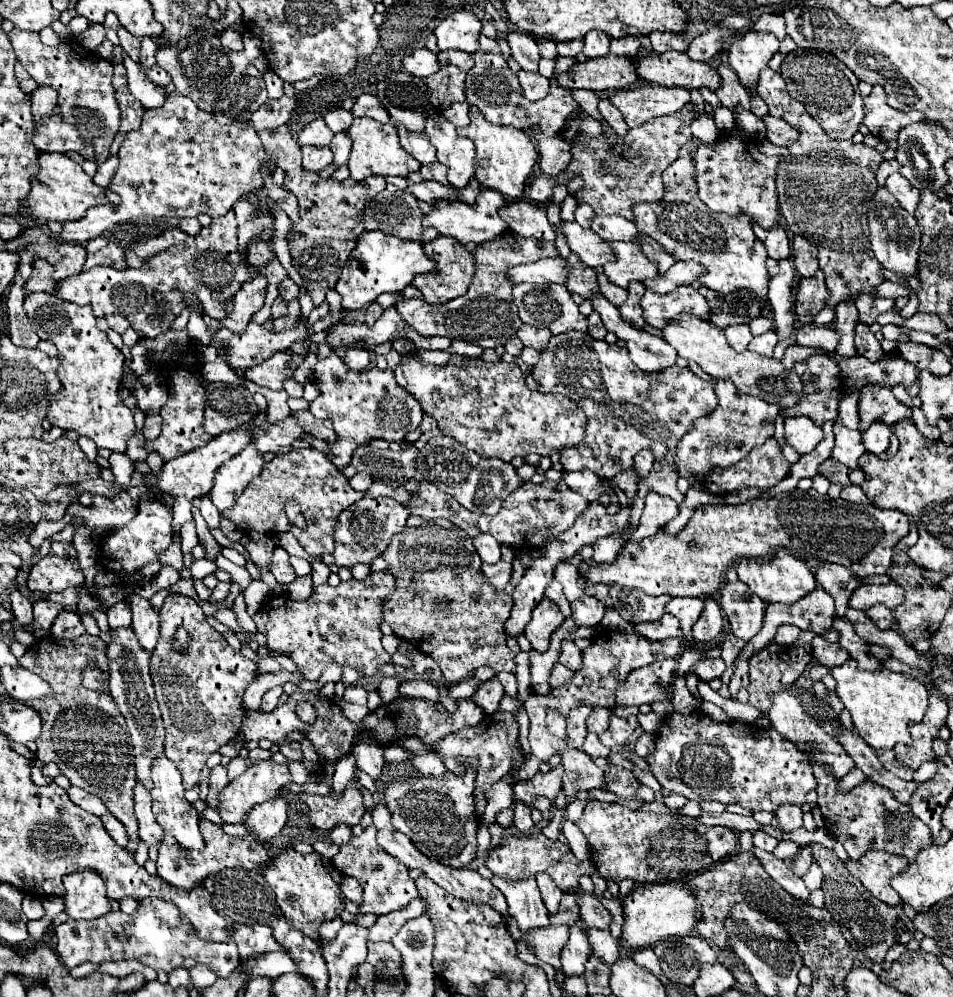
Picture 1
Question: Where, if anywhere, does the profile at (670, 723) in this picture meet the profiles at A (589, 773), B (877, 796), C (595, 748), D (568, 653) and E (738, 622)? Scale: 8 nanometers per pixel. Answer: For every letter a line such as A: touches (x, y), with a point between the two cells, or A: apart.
A: apart
B: touches (813, 774)
C: apart
D: apart
E: apart

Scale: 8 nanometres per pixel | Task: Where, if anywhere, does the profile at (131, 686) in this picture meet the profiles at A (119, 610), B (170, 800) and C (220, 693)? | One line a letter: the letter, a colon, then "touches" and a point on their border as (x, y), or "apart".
A: touches (121, 627)
B: touches (155, 756)
C: touches (157, 702)

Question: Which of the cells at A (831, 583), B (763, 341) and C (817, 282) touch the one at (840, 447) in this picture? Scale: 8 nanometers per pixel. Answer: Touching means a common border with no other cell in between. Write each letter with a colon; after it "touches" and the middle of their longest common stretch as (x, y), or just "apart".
A: apart
B: apart
C: apart

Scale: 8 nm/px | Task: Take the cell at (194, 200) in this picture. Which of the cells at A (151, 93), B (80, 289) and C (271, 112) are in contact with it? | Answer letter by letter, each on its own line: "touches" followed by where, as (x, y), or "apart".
A: touches (157, 106)
B: touches (223, 215)
C: touches (252, 126)

